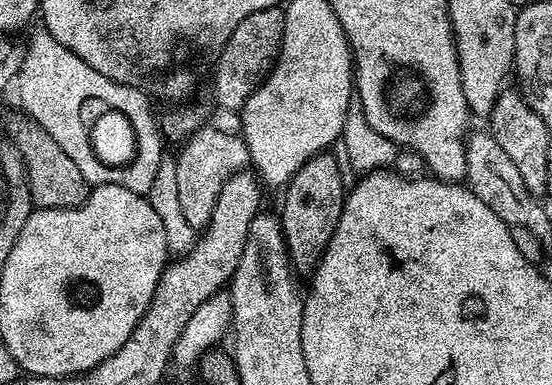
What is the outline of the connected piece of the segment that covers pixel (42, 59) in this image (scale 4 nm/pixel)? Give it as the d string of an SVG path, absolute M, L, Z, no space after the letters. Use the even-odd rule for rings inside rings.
M33 22L27 35L28 47L26 43L24 62L20 65L18 76L20 103L24 106L21 107L23 114L33 119L38 125L42 125L42 129L46 129L46 133L50 133L50 137L54 137L54 141L58 141L58 145L62 145L64 152L70 156L70 161L74 161L74 165L78 165L82 177L89 185L122 185L122 189L130 189L134 193L147 196L148 190L154 182L154 175L158 172L162 156L162 149L160 149L162 136L157 112L155 110L152 112L147 97L139 91L141 88L136 85L116 83L110 77L102 77L102 73L98 73L98 69L90 69L90 65L86 65L86 61L82 61L82 57L70 53L70 49L66 49L66 45L54 41L54 37L45 29L43 22ZM86 101L94 101L94 105L92 105L94 109L106 107L106 105L120 109L132 121L132 127L134 127L134 119L138 119L136 135L138 135L140 155L138 155L136 163L132 163L128 169L112 171L112 169L102 167L94 159L94 155L86 143L86 137L78 137L78 131L90 127L90 123L92 123L90 121L92 117L86 113L86 111L90 111L90 105L86 107Z

